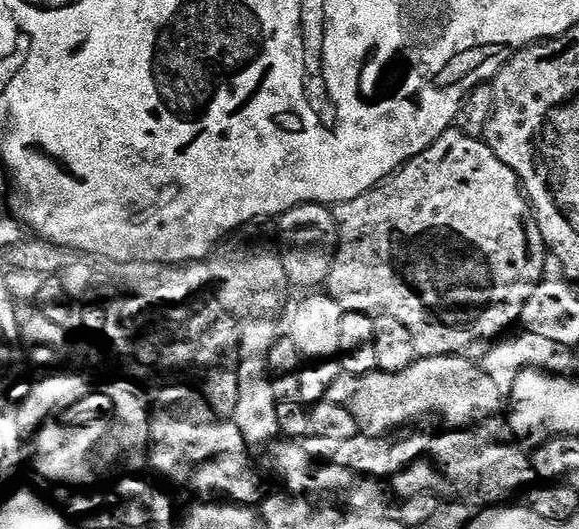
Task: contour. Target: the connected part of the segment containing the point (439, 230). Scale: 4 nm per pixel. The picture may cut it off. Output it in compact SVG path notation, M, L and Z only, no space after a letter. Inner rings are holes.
M449 129L438 137L418 157L414 157L403 167L399 167L392 175L388 176L383 183L372 187L358 198L351 199L348 203L339 204L335 212L336 222L339 224L340 242L336 247L332 258L332 268L329 270L326 282L326 293L338 305L346 311L361 311L363 315L385 315L395 317L410 329L414 336L414 349L417 356L425 355L463 355L471 356L472 350L479 343L491 344L499 340L505 334L511 323L519 324L523 307L530 300L536 286L544 277L546 248L544 238L538 229L536 215L532 212L532 204L528 202L528 196L524 188L520 186L520 179L502 161L498 161L483 138L475 139L459 129Z

